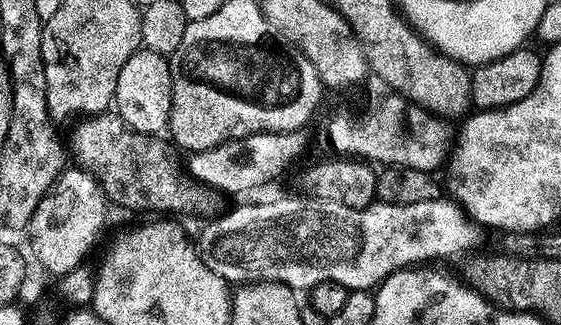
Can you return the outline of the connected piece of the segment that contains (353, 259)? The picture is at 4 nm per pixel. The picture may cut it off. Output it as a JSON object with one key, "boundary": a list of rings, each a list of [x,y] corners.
{"boundary":[[[299,198],[300,200],[272,200],[269,204],[248,204],[245,208],[236,208],[233,212],[228,213],[226,216],[222,217],[221,220],[216,220],[212,225],[209,226],[208,232],[212,235],[212,245],[208,248],[208,256],[206,252],[206,263],[208,269],[214,274],[218,274],[222,279],[228,281],[229,285],[232,286],[243,286],[245,284],[266,284],[266,283],[274,283],[274,284],[285,284],[288,288],[293,290],[309,290],[318,286],[319,283],[338,283],[342,285],[347,290],[372,290],[375,289],[378,285],[380,285],[386,277],[388,277],[391,272],[398,271],[399,268],[407,268],[409,266],[420,266],[425,262],[432,262],[435,256],[452,256],[455,252],[464,252],[467,253],[469,250],[467,248],[472,248],[476,243],[480,240],[480,232],[481,229],[478,227],[477,221],[469,218],[464,209],[457,206],[451,199],[444,200],[445,198],[437,198],[435,200],[431,200],[430,202],[414,202],[414,206],[398,206],[397,204],[382,204],[379,202],[373,202],[368,205],[367,208],[347,208],[346,206],[342,206],[338,202],[334,202],[333,200],[314,200],[311,198]]]}

